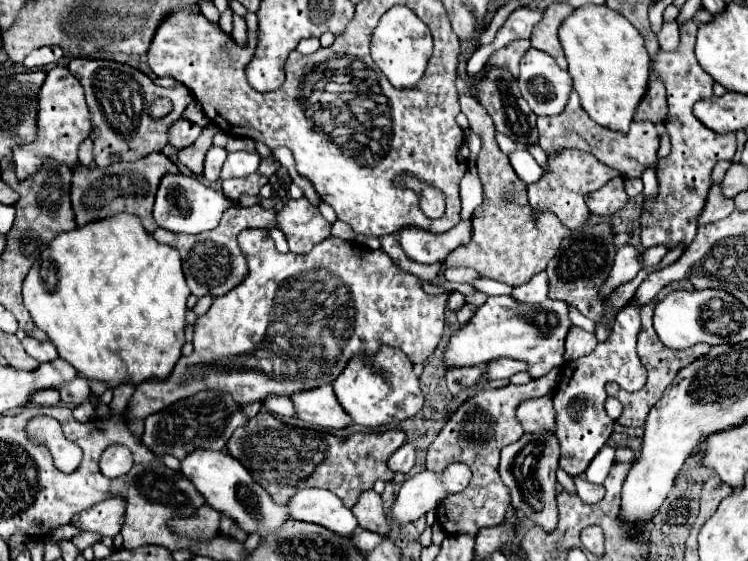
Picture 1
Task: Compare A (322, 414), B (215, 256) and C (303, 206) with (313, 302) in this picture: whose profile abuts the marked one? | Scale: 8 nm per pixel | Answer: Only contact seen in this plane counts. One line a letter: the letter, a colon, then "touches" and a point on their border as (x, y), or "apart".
A: touches (310, 389)
B: touches (243, 257)
C: touches (310, 249)

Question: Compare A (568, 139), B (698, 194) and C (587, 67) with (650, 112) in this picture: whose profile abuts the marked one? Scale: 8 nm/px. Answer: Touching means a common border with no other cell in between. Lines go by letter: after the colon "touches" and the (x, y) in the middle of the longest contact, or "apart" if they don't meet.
A: touches (647, 121)
B: touches (665, 93)
C: touches (643, 96)

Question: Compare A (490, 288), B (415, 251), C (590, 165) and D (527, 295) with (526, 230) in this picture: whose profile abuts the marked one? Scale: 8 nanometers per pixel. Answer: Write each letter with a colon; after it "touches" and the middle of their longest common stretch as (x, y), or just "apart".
A: touches (496, 280)
B: touches (461, 245)
C: touches (545, 210)
D: touches (529, 280)

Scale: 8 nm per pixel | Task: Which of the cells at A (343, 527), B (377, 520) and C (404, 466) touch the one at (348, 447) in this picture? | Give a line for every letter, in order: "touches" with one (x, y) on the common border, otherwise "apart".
A: touches (323, 489)
B: touches (360, 495)
C: touches (391, 456)

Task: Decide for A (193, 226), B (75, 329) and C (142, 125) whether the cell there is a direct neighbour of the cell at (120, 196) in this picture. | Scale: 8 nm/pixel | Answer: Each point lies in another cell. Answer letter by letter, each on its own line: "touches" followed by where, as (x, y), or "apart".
A: touches (155, 196)
B: touches (115, 215)
C: touches (141, 158)

